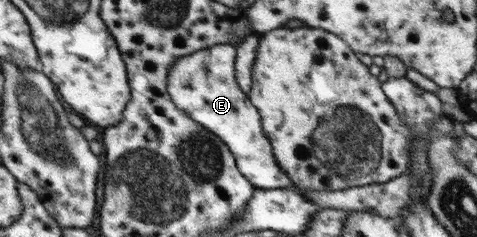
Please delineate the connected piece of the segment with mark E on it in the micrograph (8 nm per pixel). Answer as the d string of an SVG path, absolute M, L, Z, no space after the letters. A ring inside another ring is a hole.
M219 44L189 56L181 56L173 63L169 92L173 92L177 108L225 141L236 157L240 171L255 188L293 188L291 177L273 157L273 147L265 137L259 109L239 90L236 69L238 50L237 44Z

